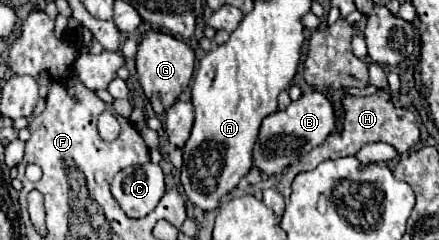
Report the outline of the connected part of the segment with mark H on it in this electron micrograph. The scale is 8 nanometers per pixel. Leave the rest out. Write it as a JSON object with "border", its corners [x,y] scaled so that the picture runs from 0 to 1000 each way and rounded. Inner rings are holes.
{"border":[[[861,379],[856,396],[843,396],[843,404],[806,404],[806,396],[793,396],[788,421],[784,421],[784,454],[788,454],[788,479],[784,479],[784,538],[774,554],[761,554],[743,579],[743,596],[733,596],[729,613],[720,613],[711,638],[692,646],[679,679],[661,688],[638,763],[633,763],[633,796],[647,813],[647,821],[661,821],[661,779],[665,779],[665,754],[679,721],[692,721],[692,713],[711,713],[720,688],[729,688],[733,671],[747,671],[747,663],[770,663],[770,654],[793,654],[793,646],[811,646],[815,621],[834,596],[852,596],[852,588],[870,588],[870,596],[884,596],[893,604],[907,646],[920,646],[929,638],[948,596],[952,596],[952,571],[957,571],[957,546],[952,546],[952,504],[948,488],[916,454],[916,446],[902,446],[893,438],[888,404],[875,388],[875,379]]]}

